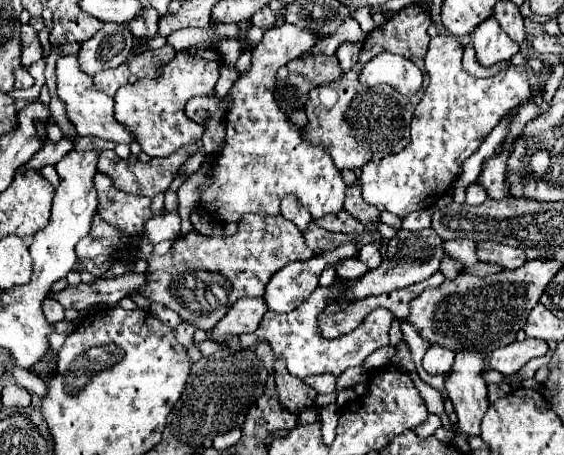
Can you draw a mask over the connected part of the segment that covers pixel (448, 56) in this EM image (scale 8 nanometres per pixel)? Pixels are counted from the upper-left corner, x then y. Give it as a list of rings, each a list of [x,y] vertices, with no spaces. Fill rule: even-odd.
[[[437,35],[431,39],[429,53],[425,55],[429,87],[413,113],[411,141],[395,155],[363,165],[363,201],[383,205],[401,219],[417,209],[433,207],[461,171],[461,163],[477,151],[511,107],[517,107],[531,95],[525,67],[509,67],[505,73],[497,73],[489,79],[475,79],[465,73],[461,57],[463,43],[459,39],[451,35]]]

